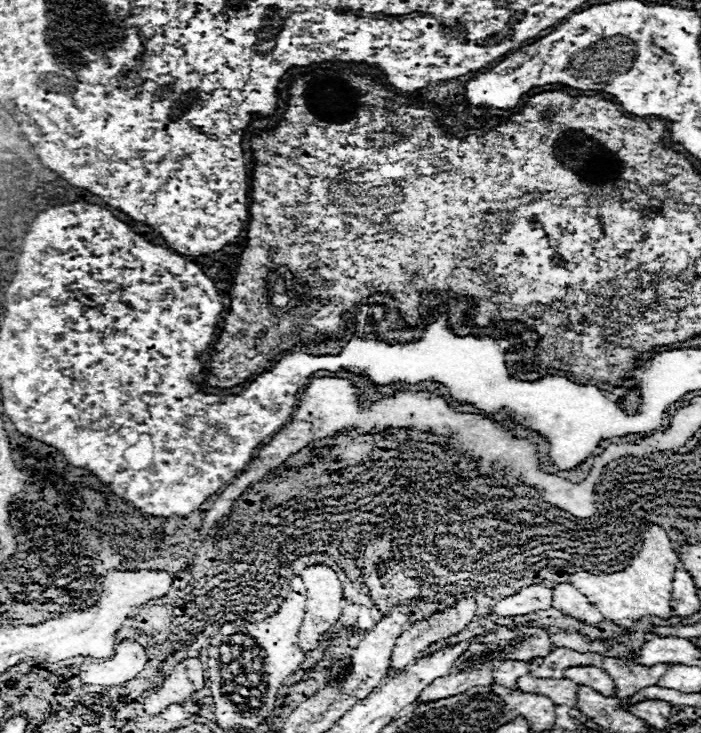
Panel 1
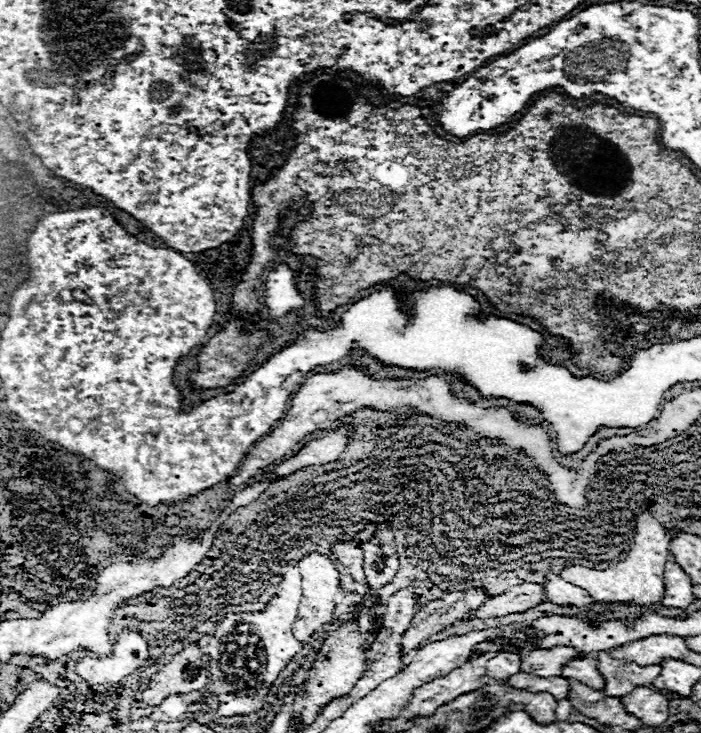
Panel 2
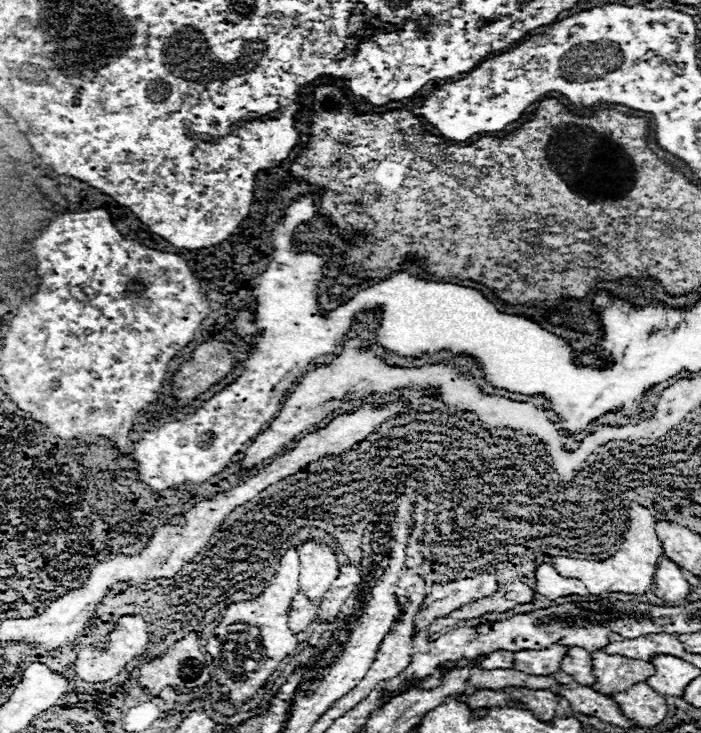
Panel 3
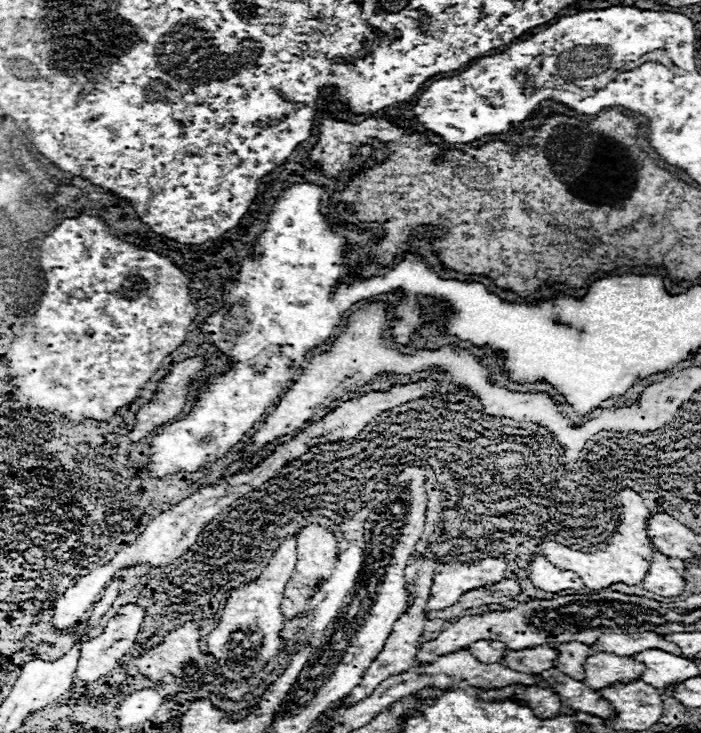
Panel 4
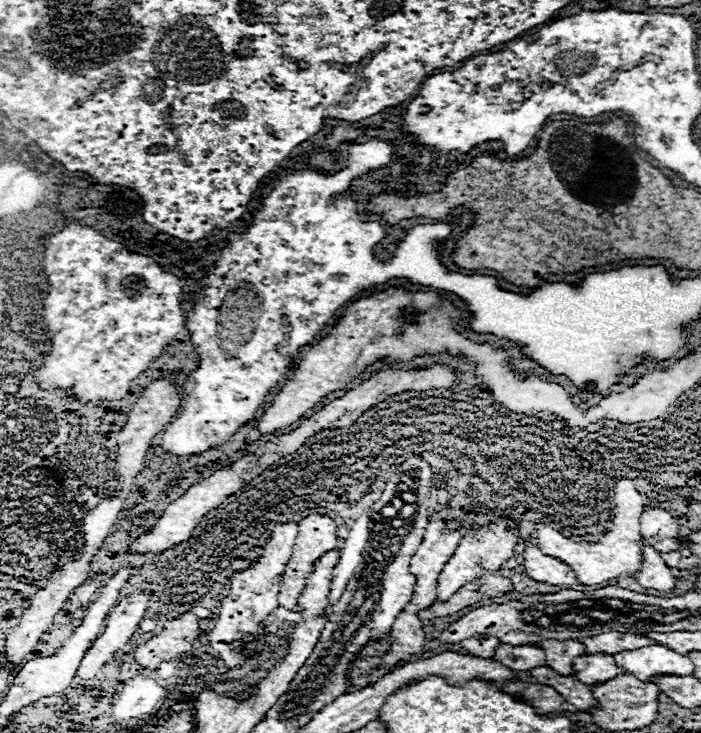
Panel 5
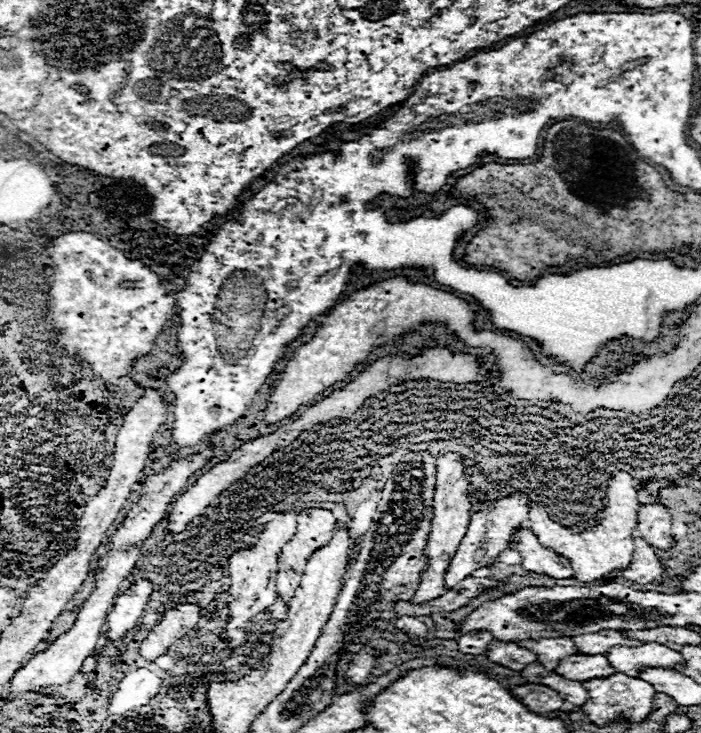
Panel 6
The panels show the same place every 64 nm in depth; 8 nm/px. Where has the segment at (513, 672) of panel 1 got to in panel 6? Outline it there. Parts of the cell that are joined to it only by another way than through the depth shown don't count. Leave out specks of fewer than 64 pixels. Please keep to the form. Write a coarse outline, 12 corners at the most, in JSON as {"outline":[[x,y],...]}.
{"outline":[[470,632],[458,638],[462,654],[486,654],[494,636]]}

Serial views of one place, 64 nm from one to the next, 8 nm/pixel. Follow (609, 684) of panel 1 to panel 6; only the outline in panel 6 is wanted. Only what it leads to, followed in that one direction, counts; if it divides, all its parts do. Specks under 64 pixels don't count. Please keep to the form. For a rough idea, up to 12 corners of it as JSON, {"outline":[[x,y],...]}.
{"outline":[[540,638],[520,644],[556,670],[578,650],[572,638]]}

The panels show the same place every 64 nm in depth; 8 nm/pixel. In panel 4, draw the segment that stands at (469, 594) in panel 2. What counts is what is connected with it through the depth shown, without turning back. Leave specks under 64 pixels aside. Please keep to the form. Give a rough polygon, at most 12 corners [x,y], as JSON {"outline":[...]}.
{"outline":[[502,556],[448,564],[434,576],[424,614],[504,578]]}

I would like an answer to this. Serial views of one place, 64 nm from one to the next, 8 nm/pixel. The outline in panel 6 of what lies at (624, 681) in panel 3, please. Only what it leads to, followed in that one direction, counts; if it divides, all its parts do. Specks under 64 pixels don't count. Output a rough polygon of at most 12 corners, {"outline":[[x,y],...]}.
{"outline":[[568,656],[556,672],[572,680],[612,676],[606,656]]}

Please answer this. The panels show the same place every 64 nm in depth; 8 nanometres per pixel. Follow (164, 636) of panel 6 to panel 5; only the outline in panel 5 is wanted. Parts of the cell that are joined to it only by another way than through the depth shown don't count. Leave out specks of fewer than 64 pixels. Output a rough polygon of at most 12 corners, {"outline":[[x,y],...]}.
{"outline":[[186,612],[136,648],[136,662],[156,670],[192,656],[198,618]]}

